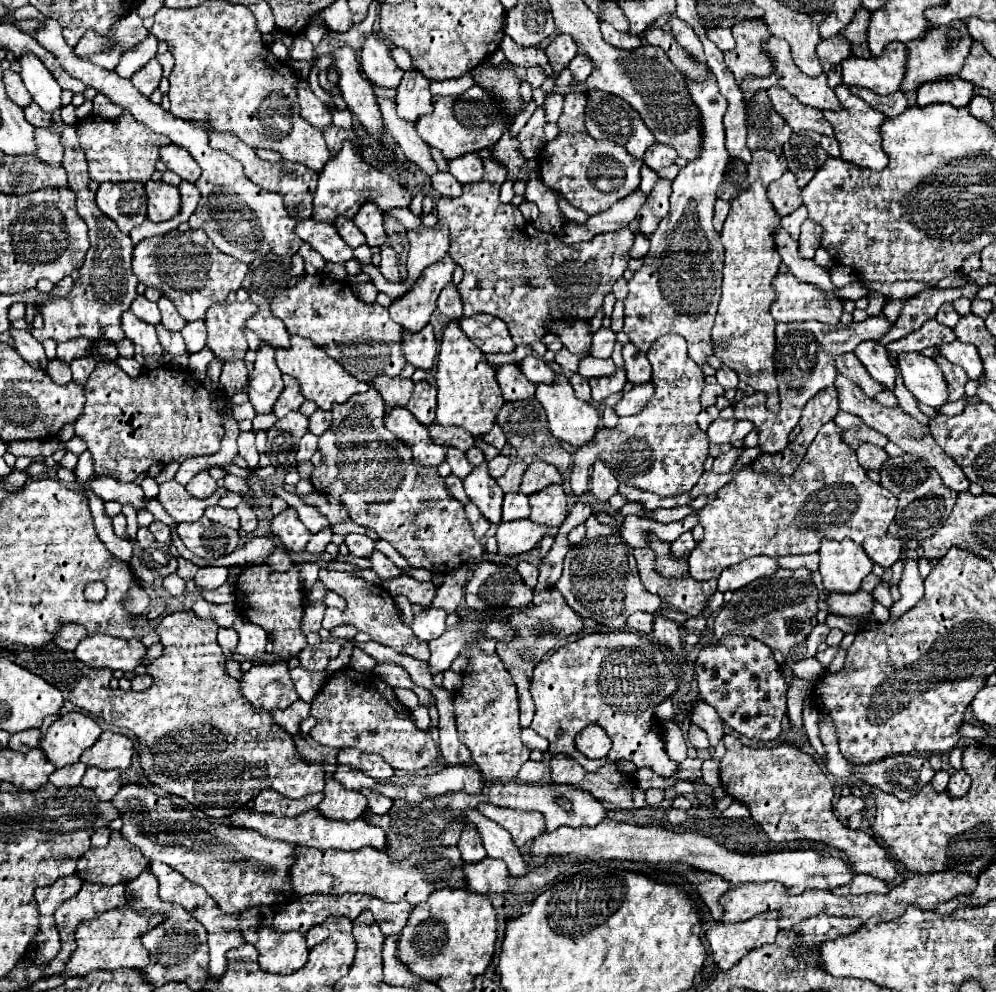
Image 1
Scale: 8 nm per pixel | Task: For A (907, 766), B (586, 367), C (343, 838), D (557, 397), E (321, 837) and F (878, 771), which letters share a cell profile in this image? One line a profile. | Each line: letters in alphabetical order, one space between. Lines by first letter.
A F
B
C E
D

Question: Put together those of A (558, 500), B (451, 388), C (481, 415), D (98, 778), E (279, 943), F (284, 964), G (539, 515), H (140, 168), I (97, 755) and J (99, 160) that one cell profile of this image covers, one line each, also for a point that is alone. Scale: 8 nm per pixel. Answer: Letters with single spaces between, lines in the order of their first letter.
A G
B C
D
E F
H J
I

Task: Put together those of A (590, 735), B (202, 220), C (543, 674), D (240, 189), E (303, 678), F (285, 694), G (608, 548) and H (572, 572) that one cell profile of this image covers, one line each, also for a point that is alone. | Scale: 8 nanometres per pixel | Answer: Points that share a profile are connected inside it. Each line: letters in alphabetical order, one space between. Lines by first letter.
A
B D
C
E
F
G H

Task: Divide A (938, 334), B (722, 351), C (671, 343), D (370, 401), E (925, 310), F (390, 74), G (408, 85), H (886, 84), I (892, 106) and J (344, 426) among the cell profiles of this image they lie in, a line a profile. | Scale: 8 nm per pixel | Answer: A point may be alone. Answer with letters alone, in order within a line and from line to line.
A
B
C
D J
E
F
G
H
I

